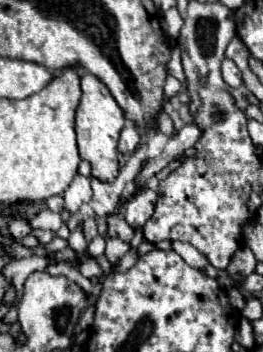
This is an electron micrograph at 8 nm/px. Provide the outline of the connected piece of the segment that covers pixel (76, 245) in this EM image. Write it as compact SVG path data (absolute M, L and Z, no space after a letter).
M78 227L78 229L72 231L72 235L70 235L70 239L68 239L68 247L72 247L78 255L88 255L88 253L86 253L88 243L86 243L86 239L84 239L84 235L82 235L82 227Z

